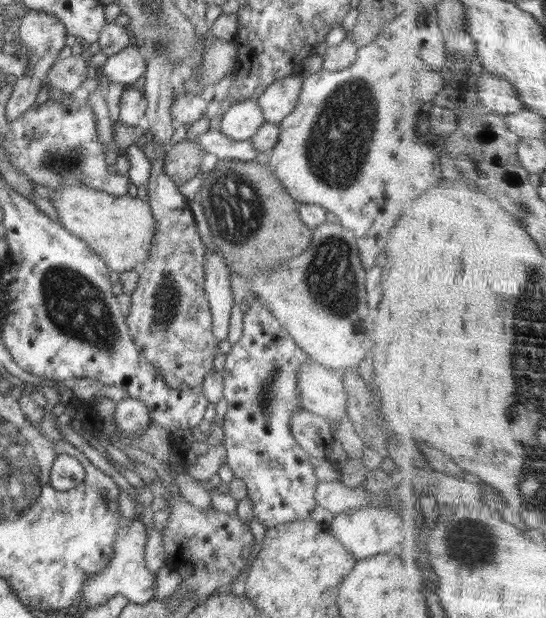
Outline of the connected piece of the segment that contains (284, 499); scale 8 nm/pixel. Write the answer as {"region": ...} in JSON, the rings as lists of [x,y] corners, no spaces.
{"region":[[[258,297],[255,302],[250,305],[249,309],[245,311],[243,318],[242,336],[238,342],[232,342],[232,348],[226,356],[225,365],[222,374],[224,388],[224,399],[228,401],[228,410],[222,422],[224,432],[224,448],[226,449],[227,465],[231,468],[233,476],[241,479],[247,486],[247,497],[253,501],[253,515],[255,519],[259,519],[264,523],[264,526],[276,526],[284,524],[285,522],[294,522],[297,520],[309,519],[310,513],[318,506],[315,500],[315,488],[319,480],[315,474],[315,465],[308,462],[309,455],[305,453],[293,438],[290,430],[290,419],[293,412],[300,409],[300,397],[298,388],[298,369],[304,366],[305,362],[310,359],[309,355],[305,353],[289,335],[289,332],[278,322],[276,317],[271,315],[271,312],[265,307]]]}

